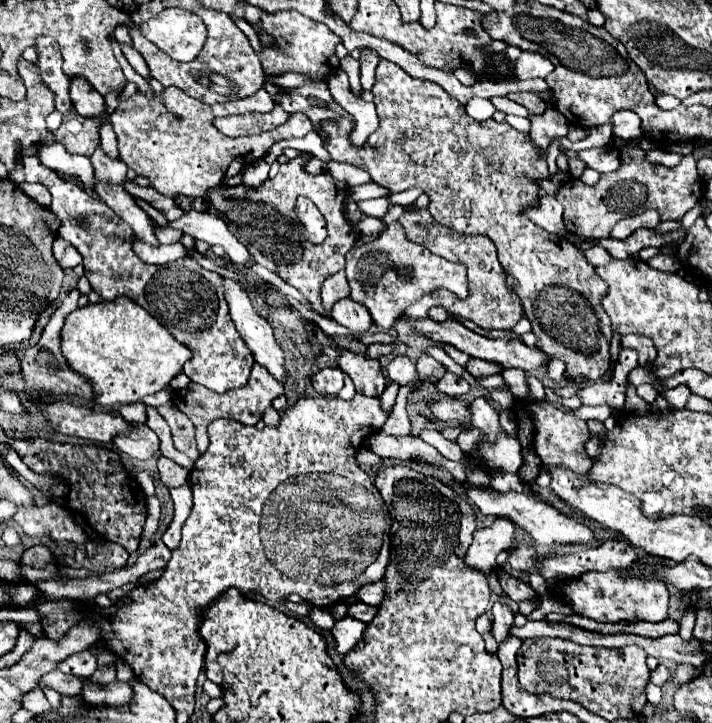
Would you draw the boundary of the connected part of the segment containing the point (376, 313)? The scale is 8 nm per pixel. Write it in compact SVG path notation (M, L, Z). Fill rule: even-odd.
M398 222L390 224L378 240L364 246L354 246L346 254L346 276L352 288L350 298L364 304L370 310L374 324L382 330L390 330L394 320L402 316L408 306L408 298L420 298L434 292L436 288L448 288L460 298L468 296L464 264L442 260L428 248L410 242Z

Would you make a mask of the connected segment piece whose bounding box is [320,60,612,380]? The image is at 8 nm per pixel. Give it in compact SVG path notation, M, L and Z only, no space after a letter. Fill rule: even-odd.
M380 60L376 68L372 94L380 124L362 148L352 146L350 142L350 132L354 130L352 120L326 120L326 124L320 124L320 136L324 148L330 152L330 158L366 170L376 184L388 188L390 192L402 192L412 186L422 188L430 196L430 212L436 222L462 234L488 236L498 248L502 266L508 270L508 284L520 296L524 314L532 322L532 332L538 338L536 348L546 352L550 358L562 358L566 362L568 380L578 376L600 380L610 370L608 350L612 340L610 318L602 308L606 282L596 274L596 268L572 242L532 224L524 212L526 206L536 206L536 202L540 202L540 184L534 180L548 178L546 154L536 150L528 132L520 132L508 122L498 124L494 118L484 122L472 120L464 112L464 106L452 100L438 84L414 80L400 66L388 60Z

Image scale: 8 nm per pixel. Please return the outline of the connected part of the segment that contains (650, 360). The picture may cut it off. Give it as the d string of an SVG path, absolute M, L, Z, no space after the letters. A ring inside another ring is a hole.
M624 336L622 344L626 348L634 348L638 352L638 364L642 368L650 368L656 360L656 348L652 340L646 340L644 336Z

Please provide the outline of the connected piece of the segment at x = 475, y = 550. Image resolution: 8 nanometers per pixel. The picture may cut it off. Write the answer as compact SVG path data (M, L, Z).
M500 516L488 528L476 530L474 540L466 554L466 564L480 570L486 576L492 576L492 568L496 566L496 556L500 552L508 552L516 544L516 526L506 516Z

